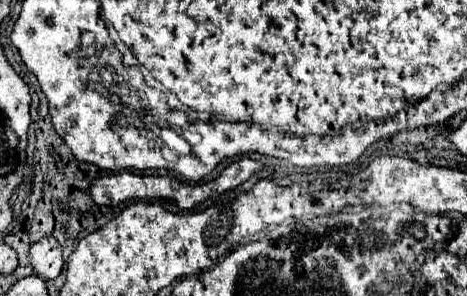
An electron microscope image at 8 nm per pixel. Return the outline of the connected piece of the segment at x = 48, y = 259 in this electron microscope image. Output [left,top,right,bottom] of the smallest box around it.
[30,237,62,279]

